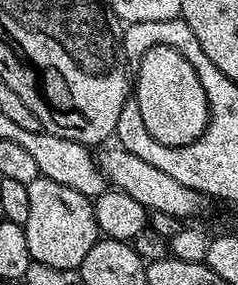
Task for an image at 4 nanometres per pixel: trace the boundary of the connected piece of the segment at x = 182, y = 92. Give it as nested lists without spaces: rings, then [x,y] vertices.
[[[156,45],[138,60],[138,74],[134,76],[134,101],[149,134],[169,147],[187,146],[206,130],[209,110],[207,94],[181,51]]]

